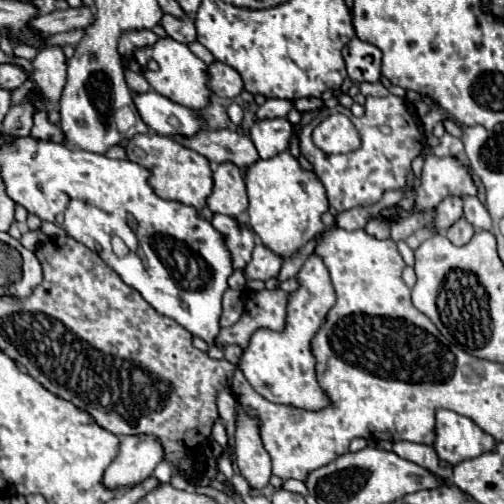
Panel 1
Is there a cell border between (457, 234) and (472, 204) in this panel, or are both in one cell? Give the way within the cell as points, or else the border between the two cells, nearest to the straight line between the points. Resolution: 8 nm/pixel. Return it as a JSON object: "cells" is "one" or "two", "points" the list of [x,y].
{"cells":"two","points":[[463,217],[467,219],[467,222],[469,222],[469,224],[472,224],[476,228],[476,231]]}

